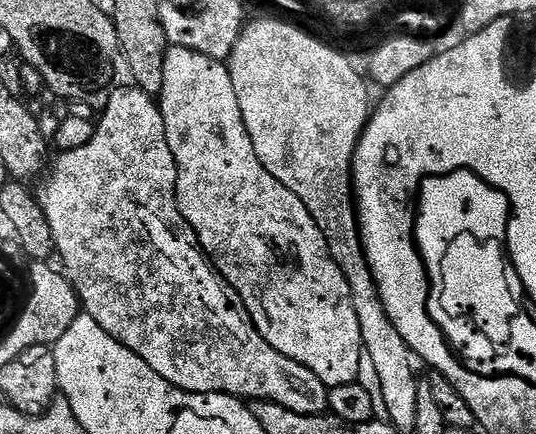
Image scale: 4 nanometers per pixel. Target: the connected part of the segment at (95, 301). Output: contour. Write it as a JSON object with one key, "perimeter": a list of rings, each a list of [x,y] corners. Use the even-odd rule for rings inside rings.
{"perimeter":[[[136,87],[116,89],[114,88],[108,94],[108,97],[110,96],[109,102],[106,103],[105,110],[101,113],[101,121],[96,122],[96,129],[90,141],[83,144],[83,147],[58,152],[57,158],[54,161],[52,158],[51,164],[48,166],[47,176],[40,182],[42,185],[35,189],[37,203],[41,206],[43,215],[46,216],[51,229],[56,256],[58,258],[61,256],[62,266],[60,265],[60,268],[69,278],[69,282],[73,284],[84,316],[95,319],[95,323],[99,323],[99,327],[103,327],[103,331],[107,331],[107,335],[111,335],[119,343],[123,343],[123,347],[135,351],[135,355],[139,355],[139,359],[143,359],[143,363],[147,363],[147,367],[151,367],[151,371],[155,371],[155,375],[167,379],[167,383],[171,383],[176,389],[182,389],[188,393],[226,393],[232,397],[240,397],[249,403],[270,401],[287,407],[299,415],[324,414],[329,408],[329,389],[326,385],[314,373],[307,371],[307,367],[287,359],[287,355],[275,351],[275,347],[271,347],[261,338],[252,321],[235,304],[230,290],[221,280],[217,270],[213,268],[209,258],[194,244],[195,238],[189,226],[182,221],[181,213],[177,209],[175,155],[171,155],[171,147],[167,147],[167,135],[163,127],[163,115],[158,102]]]}

